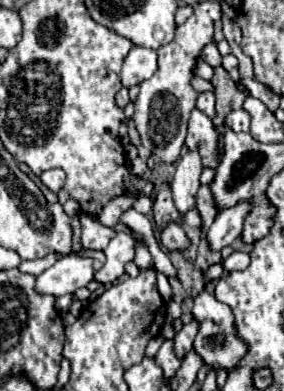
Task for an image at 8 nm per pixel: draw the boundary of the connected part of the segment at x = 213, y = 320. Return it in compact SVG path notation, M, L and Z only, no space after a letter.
M203 289L195 297L193 319L199 323L199 331L197 331L197 337L195 337L195 343L193 343L193 351L211 369L215 369L215 371L225 369L227 373L231 373L237 367L237 363L241 361L241 357L245 357L249 347L237 337L237 329L235 329L235 321L233 321L233 311L229 309L229 305L219 303L209 289Z

